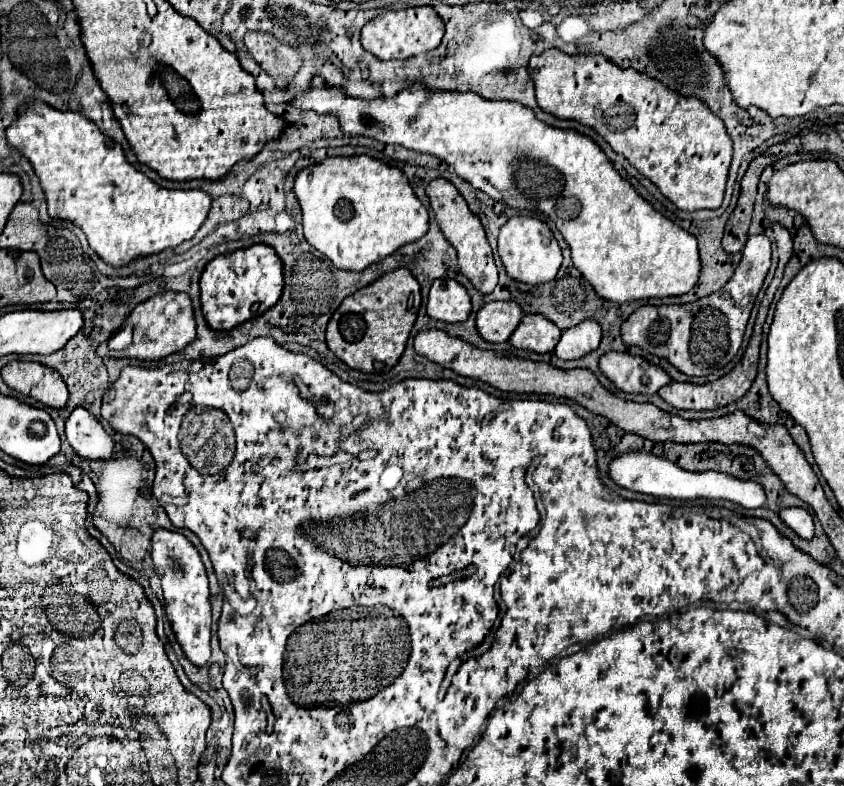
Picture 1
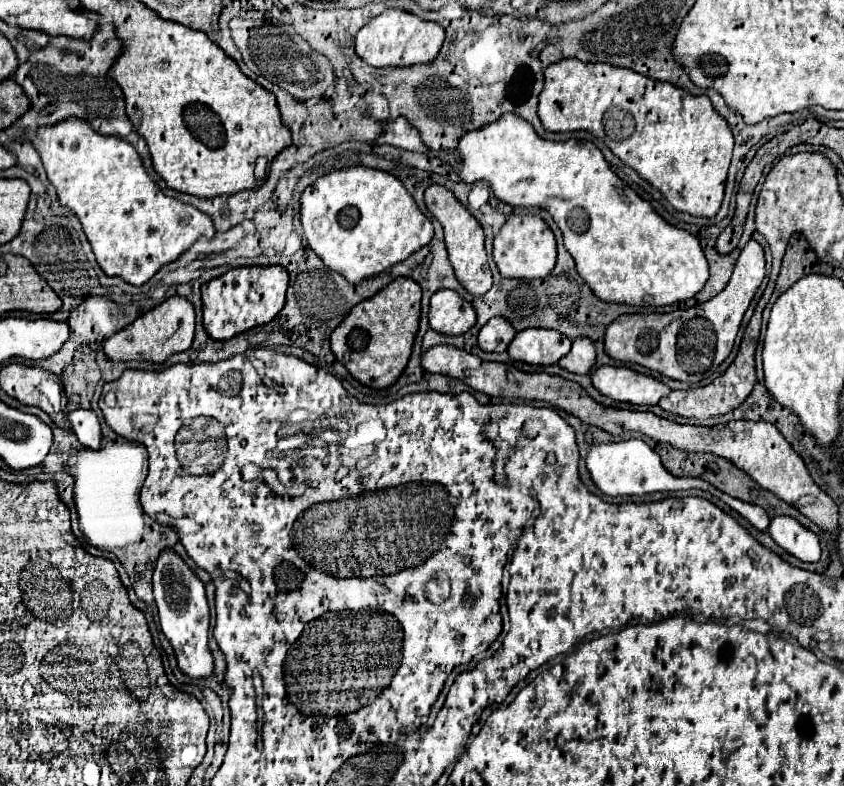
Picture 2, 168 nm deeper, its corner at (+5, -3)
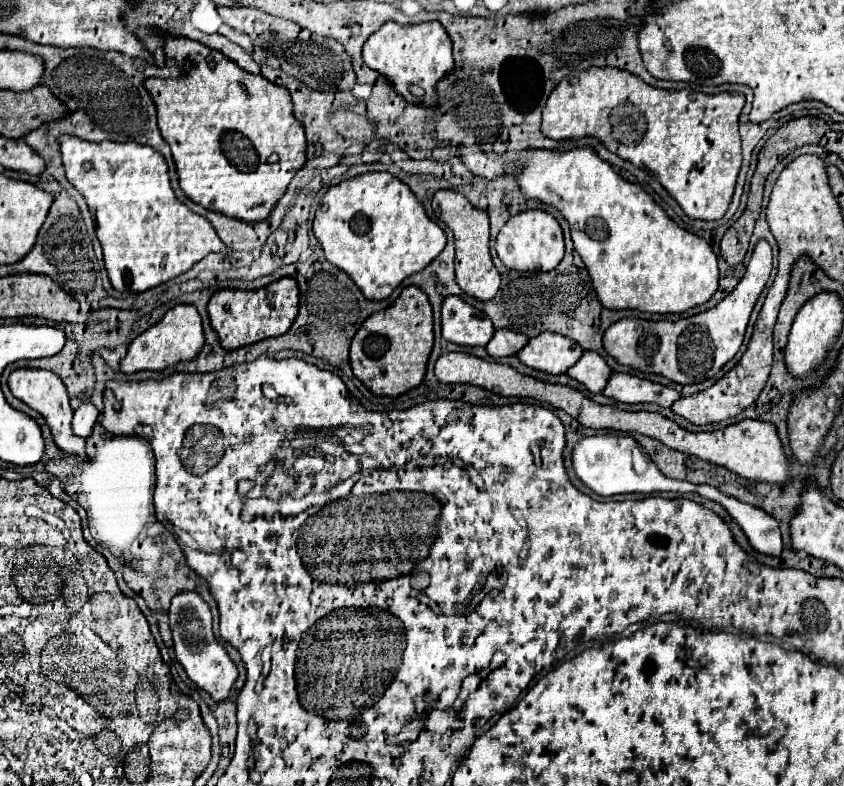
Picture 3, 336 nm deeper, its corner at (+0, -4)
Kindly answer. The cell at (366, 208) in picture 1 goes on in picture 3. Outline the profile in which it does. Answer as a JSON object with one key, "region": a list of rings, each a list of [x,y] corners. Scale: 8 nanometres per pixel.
{"region":[[[368,172],[332,186],[314,218],[314,236],[320,240],[326,260],[346,272],[368,300],[384,300],[408,276],[424,270],[446,246],[444,230],[434,224],[412,190],[388,172]]]}

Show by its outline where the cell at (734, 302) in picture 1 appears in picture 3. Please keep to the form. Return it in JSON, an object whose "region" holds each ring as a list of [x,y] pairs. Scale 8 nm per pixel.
{"region":[[[760,240],[754,248],[744,278],[720,304],[678,322],[650,322],[638,318],[618,320],[604,332],[604,350],[624,366],[632,366],[650,374],[660,374],[678,384],[704,382],[712,378],[740,350],[752,308],[768,282],[770,270],[772,250],[766,240]]]}

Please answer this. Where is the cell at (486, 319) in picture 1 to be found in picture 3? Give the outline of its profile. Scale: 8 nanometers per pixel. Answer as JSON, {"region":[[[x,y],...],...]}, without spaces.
{"region":[[[498,330],[494,340],[488,342],[486,350],[490,356],[494,358],[502,358],[502,356],[514,356],[518,354],[524,346],[528,344],[528,338],[526,336],[520,336],[512,330]]]}

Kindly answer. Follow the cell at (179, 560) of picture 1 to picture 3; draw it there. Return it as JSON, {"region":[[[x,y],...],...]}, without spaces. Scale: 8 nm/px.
{"region":[[[180,592],[180,596],[172,598],[168,618],[170,618],[172,636],[174,636],[176,660],[186,670],[188,678],[200,688],[204,688],[214,702],[218,704],[226,702],[226,698],[234,688],[234,682],[238,680],[238,668],[226,654],[226,650],[218,644],[212,632],[212,614],[208,604],[200,596],[196,596],[196,592]]]}

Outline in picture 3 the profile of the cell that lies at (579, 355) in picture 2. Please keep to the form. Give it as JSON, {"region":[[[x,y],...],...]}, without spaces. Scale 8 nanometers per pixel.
{"region":[[[584,352],[582,358],[568,370],[568,376],[584,384],[588,392],[600,394],[612,376],[612,368],[596,352]]]}

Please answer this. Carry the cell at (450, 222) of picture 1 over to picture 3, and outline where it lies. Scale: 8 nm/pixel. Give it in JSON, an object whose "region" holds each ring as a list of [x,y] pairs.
{"region":[[[438,190],[432,200],[440,220],[446,222],[446,226],[454,232],[454,242],[456,242],[456,284],[472,298],[478,300],[492,300],[494,294],[500,288],[500,272],[492,264],[490,258],[490,224],[488,224],[488,214],[476,206],[472,206],[462,194],[456,190]]]}

